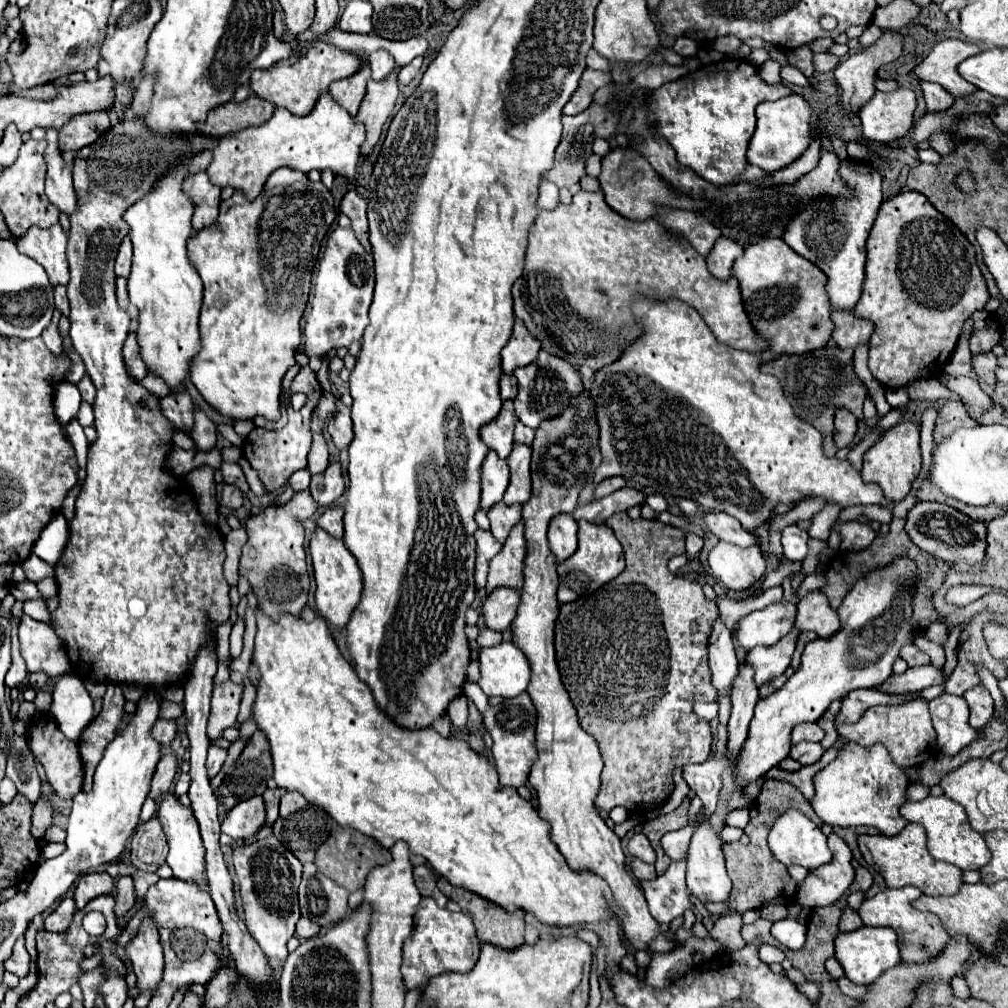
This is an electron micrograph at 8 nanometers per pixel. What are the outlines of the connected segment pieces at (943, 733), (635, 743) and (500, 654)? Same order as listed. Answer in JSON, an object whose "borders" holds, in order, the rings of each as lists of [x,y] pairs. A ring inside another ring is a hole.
{"borders":[[[[942,693],[940,697],[930,701],[930,713],[936,729],[936,745],[938,751],[944,755],[956,755],[980,735],[982,731],[976,731],[968,723],[968,703],[964,697]]],[[[626,513],[612,515],[606,525],[624,547],[626,569],[598,591],[560,607],[560,617],[556,621],[556,661],[566,691],[578,709],[582,729],[598,741],[604,757],[602,787],[596,797],[596,809],[610,813],[612,807],[622,805],[632,815],[646,815],[646,809],[662,807],[674,791],[672,773],[676,767],[704,763],[710,757],[712,731],[708,721],[694,715],[692,703],[700,699],[712,701],[716,693],[710,683],[708,635],[718,617],[718,607],[704,597],[702,585],[668,571],[668,559],[686,551],[686,533],[682,529],[662,525],[656,519],[630,519]],[[650,679],[652,683],[660,683],[654,691],[648,691]],[[630,691],[636,691],[638,697],[630,697]]],[[[506,641],[496,647],[480,651],[480,673],[482,673],[482,677],[480,677],[478,685],[482,687],[482,691],[488,697],[516,697],[522,691],[526,691],[530,677],[532,677],[532,669],[530,669],[526,655],[518,647],[514,647],[512,643],[506,643]]]]}

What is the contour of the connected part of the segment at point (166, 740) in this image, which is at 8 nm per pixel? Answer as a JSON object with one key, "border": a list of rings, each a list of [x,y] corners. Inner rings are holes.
{"border":[[[158,719],[156,723],[154,723],[154,727],[152,727],[152,737],[162,745],[162,747],[168,747],[170,745],[170,741],[174,739],[174,735],[176,735],[176,729],[178,729],[178,725],[176,725],[176,721],[164,721],[164,719]]]}

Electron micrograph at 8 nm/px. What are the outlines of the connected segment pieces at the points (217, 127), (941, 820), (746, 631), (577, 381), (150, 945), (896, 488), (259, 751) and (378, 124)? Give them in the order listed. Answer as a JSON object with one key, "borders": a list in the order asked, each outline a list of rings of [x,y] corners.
{"borders":[[[[250,95],[242,103],[228,101],[222,107],[216,107],[214,111],[210,111],[208,119],[202,125],[198,125],[198,129],[206,137],[212,135],[214,139],[220,139],[240,129],[266,123],[272,117],[272,113],[274,113],[274,105],[270,101]]],[[[928,795],[922,801],[906,801],[900,807],[900,813],[906,821],[920,823],[926,829],[926,833],[928,833],[928,851],[934,859],[952,863],[962,871],[980,869],[990,861],[990,851],[986,847],[984,837],[978,831],[972,829],[972,825],[968,823],[968,815],[966,815],[964,807],[958,805],[956,801],[950,801],[944,795],[942,797]]],[[[788,601],[768,605],[766,609],[754,611],[740,619],[736,641],[746,651],[750,651],[756,645],[772,647],[792,631],[794,617],[796,617],[796,605]]],[[[540,351],[538,359],[526,367],[518,367],[514,371],[516,379],[518,379],[518,395],[514,399],[514,407],[516,407],[516,415],[518,419],[532,427],[538,429],[540,423],[544,419],[552,419],[556,415],[560,415],[564,409],[570,407],[574,397],[580,397],[584,393],[584,383],[580,373],[564,359],[554,357],[546,351]]],[[[146,919],[138,935],[128,943],[128,957],[134,965],[136,987],[140,993],[156,993],[164,975],[164,955],[160,951],[158,931],[152,919]]],[[[916,419],[900,421],[892,429],[884,431],[878,441],[864,453],[864,465],[862,465],[862,481],[874,481],[882,487],[888,501],[900,501],[910,491],[912,481],[920,473],[920,423]]],[[[256,731],[248,741],[238,761],[224,775],[224,783],[218,787],[218,801],[230,811],[240,801],[266,791],[266,781],[272,777],[272,757],[266,737]]],[[[396,65],[396,69],[382,81],[368,81],[368,89],[366,89],[366,97],[360,105],[360,111],[356,115],[356,119],[360,119],[360,123],[364,123],[366,127],[366,141],[362,147],[362,153],[366,155],[380,139],[382,135],[382,127],[388,121],[396,99],[398,99],[398,71],[400,65]]]]}

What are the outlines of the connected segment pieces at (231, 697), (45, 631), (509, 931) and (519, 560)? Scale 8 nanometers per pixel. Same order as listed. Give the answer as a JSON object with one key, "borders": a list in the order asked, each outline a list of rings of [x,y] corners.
{"borders":[[[[224,681],[212,691],[212,709],[208,719],[208,739],[222,739],[222,731],[232,727],[238,717],[242,687],[234,681]]],[[[22,615],[18,637],[28,673],[42,671],[48,677],[60,677],[70,671],[70,661],[62,647],[62,639],[52,627],[48,627],[48,623]]],[[[438,877],[438,889],[448,895],[450,899],[454,899],[464,913],[468,913],[476,925],[476,931],[478,931],[478,939],[480,941],[486,941],[486,943],[492,943],[492,945],[498,945],[502,949],[514,949],[518,945],[524,943],[524,911],[522,909],[516,909],[516,911],[506,911],[504,907],[498,907],[496,903],[468,891],[468,889],[462,889],[462,887],[454,887],[450,881],[446,881],[444,877]]],[[[520,521],[510,531],[504,549],[490,561],[488,571],[488,591],[496,587],[516,587],[520,589],[524,583],[524,555],[526,555],[526,543],[524,543],[524,523]]]]}

